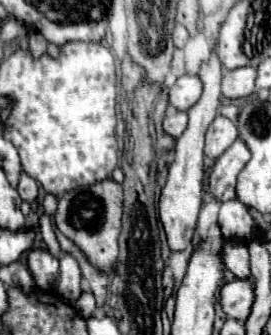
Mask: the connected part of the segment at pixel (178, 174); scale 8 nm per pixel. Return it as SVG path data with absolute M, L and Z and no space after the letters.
M211 51L209 61L205 61L199 69L199 79L203 83L203 93L201 99L187 111L189 113L189 125L183 131L183 135L175 143L175 159L169 165L169 177L167 183L161 191L159 199L159 219L163 223L167 241L171 251L183 251L191 245L193 229L197 223L197 215L201 209L203 201L203 145L205 145L205 133L213 119L219 113L219 103L221 103L221 63L217 59L217 53Z

